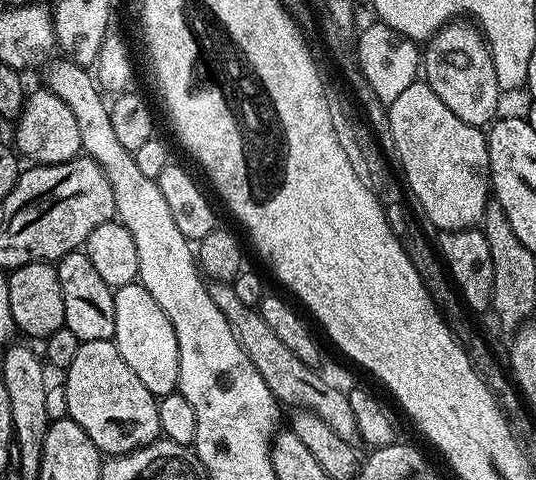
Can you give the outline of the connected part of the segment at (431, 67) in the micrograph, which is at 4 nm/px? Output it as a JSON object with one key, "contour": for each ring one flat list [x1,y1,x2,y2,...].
{"contour":[[452,21,435,32,426,40,421,55,421,75,461,121,483,129,496,118,501,88,493,69,491,50,478,26,467,21]]}

